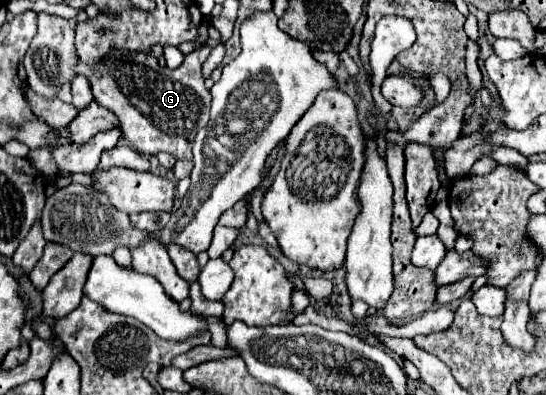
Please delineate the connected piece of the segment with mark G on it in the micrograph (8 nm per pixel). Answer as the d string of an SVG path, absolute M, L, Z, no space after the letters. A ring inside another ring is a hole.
M202 45L198 49L194 49L192 53L188 53L182 61L182 65L178 69L168 69L168 67L160 67L156 57L150 53L122 53L122 59L104 59L104 63L98 67L98 75L90 73L90 69L86 65L78 65L76 67L76 75L86 75L92 83L92 93L94 99L110 109L112 113L116 113L116 117L120 119L120 127L122 127L122 135L124 139L142 155L158 155L162 151L174 155L176 159L192 159L192 145L194 145L194 133L198 133L198 129L206 127L210 121L210 103L212 103L212 95L210 91L204 87L204 77L202 77L202 63L206 61L206 57L210 55L212 47L210 45Z

